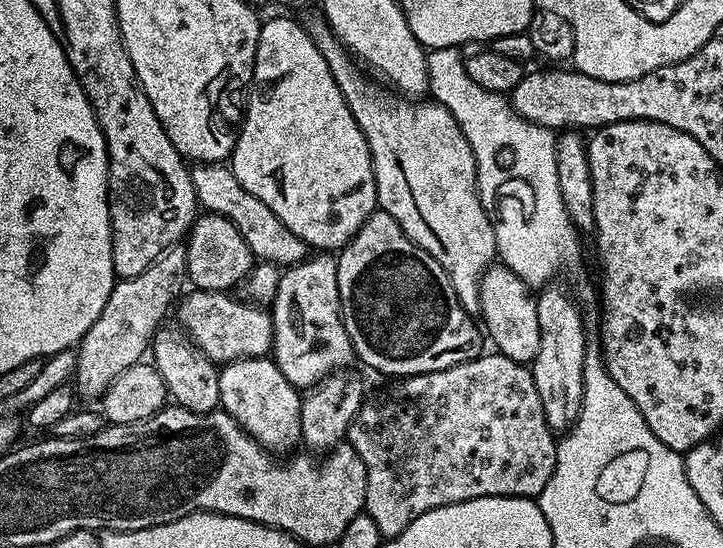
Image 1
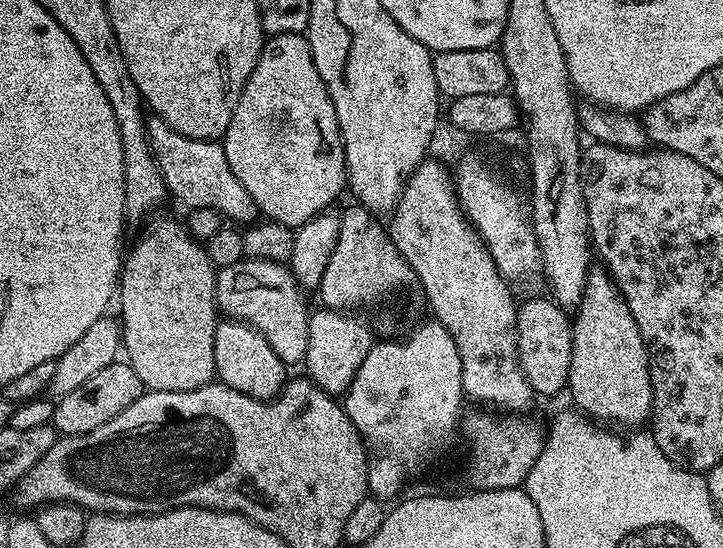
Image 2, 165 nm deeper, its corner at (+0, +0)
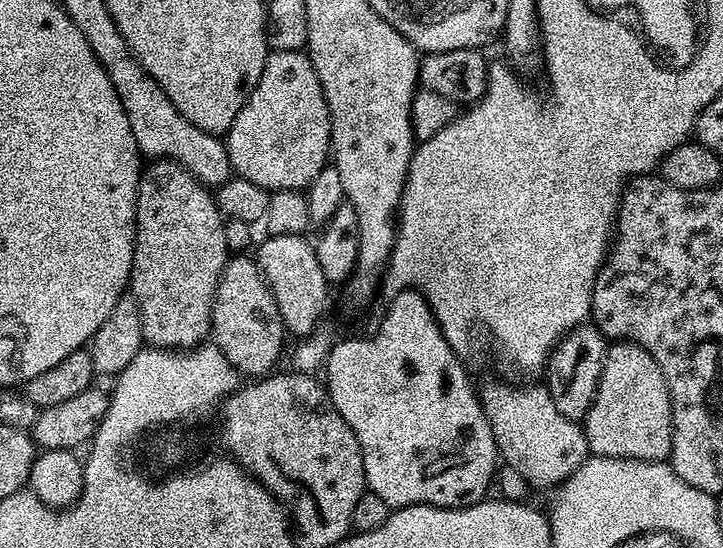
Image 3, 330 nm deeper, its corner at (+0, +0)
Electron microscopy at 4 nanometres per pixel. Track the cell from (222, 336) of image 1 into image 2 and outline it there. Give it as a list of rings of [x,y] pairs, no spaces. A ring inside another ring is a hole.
[[[245,258],[216,273],[217,309],[225,317],[243,320],[257,328],[286,366],[303,365],[306,346],[310,346],[310,307],[304,296],[305,289],[300,287],[287,263]]]

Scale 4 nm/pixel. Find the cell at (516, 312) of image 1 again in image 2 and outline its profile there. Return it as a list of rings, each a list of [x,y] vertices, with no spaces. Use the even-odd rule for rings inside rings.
[[[536,296],[519,305],[516,313],[518,330],[518,356],[524,376],[533,393],[540,396],[556,396],[568,386],[570,358],[572,357],[572,320],[569,313],[550,298]]]

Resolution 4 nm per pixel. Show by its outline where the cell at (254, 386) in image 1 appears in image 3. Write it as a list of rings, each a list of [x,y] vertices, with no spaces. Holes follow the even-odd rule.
[[[233,255],[218,282],[212,307],[211,343],[222,350],[237,373],[244,375],[245,372],[248,378],[263,378],[277,367],[275,364],[284,352],[284,336],[284,319],[259,264],[251,255]]]

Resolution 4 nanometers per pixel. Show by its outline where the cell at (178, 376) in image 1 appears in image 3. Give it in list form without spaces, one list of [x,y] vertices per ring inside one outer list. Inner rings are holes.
[[[161,159],[149,164],[152,165],[141,171],[136,191],[136,245],[130,294],[140,307],[145,345],[187,350],[205,343],[212,331],[214,298],[220,275],[230,259],[224,233],[225,217],[218,210],[215,195],[198,183],[181,164]]]

